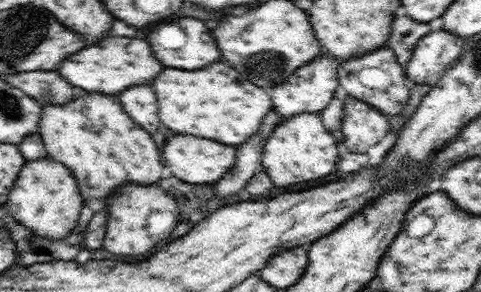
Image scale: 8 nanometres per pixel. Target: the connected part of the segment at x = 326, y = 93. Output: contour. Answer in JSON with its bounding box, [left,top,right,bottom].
[272,51,340,121]

